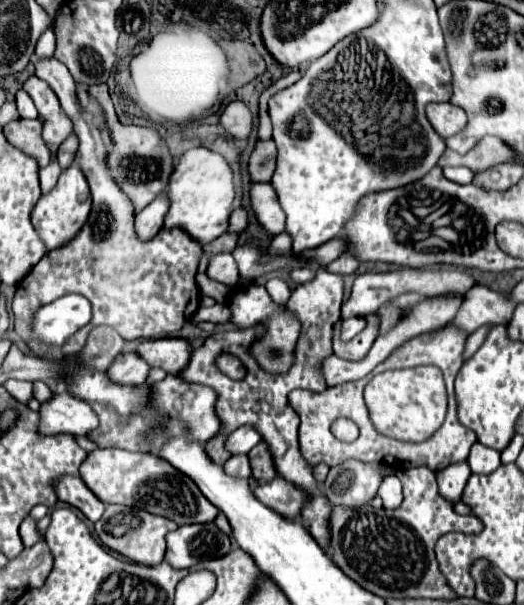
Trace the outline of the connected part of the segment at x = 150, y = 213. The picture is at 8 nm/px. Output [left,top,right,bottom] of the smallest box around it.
[135,193,171,241]

